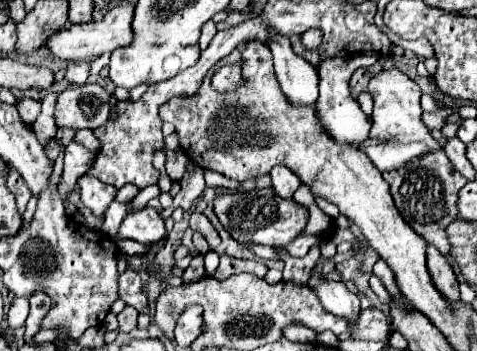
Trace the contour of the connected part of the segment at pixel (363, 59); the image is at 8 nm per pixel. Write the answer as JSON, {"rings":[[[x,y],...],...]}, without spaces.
{"rings":[[[353,54],[349,58],[329,58],[329,62],[321,62],[321,66],[317,66],[319,70],[319,78],[321,78],[321,94],[319,100],[315,102],[315,112],[317,112],[317,120],[321,124],[321,128],[325,130],[325,134],[335,140],[337,144],[351,144],[361,148],[365,140],[369,140],[369,130],[371,130],[371,118],[361,110],[359,102],[351,96],[349,92],[349,78],[351,74],[359,68],[359,66],[371,66],[379,60],[379,54]]]}

